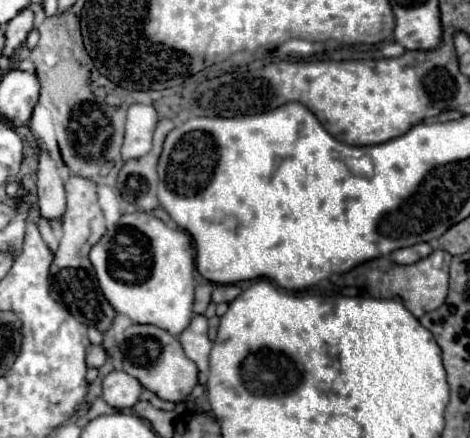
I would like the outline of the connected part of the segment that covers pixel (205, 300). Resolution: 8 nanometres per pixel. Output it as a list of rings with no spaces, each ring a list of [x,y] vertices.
[[[198,285],[196,287],[196,299],[194,299],[194,313],[204,313],[210,303],[212,285]]]

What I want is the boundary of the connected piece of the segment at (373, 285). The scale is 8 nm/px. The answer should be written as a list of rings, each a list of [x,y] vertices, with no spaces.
[[[436,249],[430,257],[420,259],[418,263],[412,263],[412,265],[398,265],[398,263],[394,263],[390,257],[378,257],[378,259],[368,261],[364,267],[358,267],[358,269],[354,269],[352,273],[348,273],[348,279],[352,279],[352,283],[354,283],[356,277],[360,277],[360,275],[366,277],[366,293],[368,293],[368,295],[378,297],[378,299],[400,299],[400,301],[406,305],[406,309],[408,309],[410,313],[414,313],[414,317],[422,317],[424,313],[438,309],[438,305],[442,305],[442,301],[446,299],[450,259],[452,259],[452,257],[450,257],[446,251],[442,251],[442,249]]]

